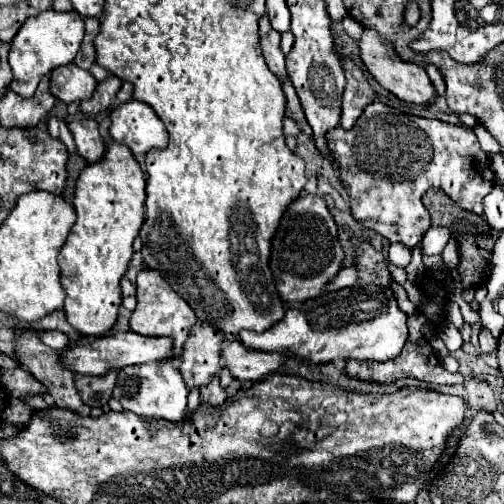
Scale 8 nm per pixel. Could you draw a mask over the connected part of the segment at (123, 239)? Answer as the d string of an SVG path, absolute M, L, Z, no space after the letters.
M110 142L106 156L80 172L74 194L78 218L58 256L62 286L66 290L66 320L80 334L106 336L116 324L122 304L120 280L134 254L132 242L144 224L144 204L146 176L126 146Z

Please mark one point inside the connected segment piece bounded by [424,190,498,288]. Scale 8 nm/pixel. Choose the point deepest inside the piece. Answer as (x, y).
(475, 239)

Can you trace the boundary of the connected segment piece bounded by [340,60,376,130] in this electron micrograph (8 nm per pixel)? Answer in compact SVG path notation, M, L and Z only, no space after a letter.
M344 60L342 66L346 72L346 90L342 96L340 126L350 130L354 126L354 122L358 120L358 116L364 112L366 104L370 104L376 98L376 92L372 90L372 86L366 82L362 70L352 60Z

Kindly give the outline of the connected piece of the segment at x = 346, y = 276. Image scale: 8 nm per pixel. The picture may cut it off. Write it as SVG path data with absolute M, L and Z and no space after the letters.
M350 266L350 268L342 268L338 272L338 276L330 282L328 290L338 290L338 288L346 288L346 286L354 286L356 284L356 278L358 278L358 270L356 266Z

